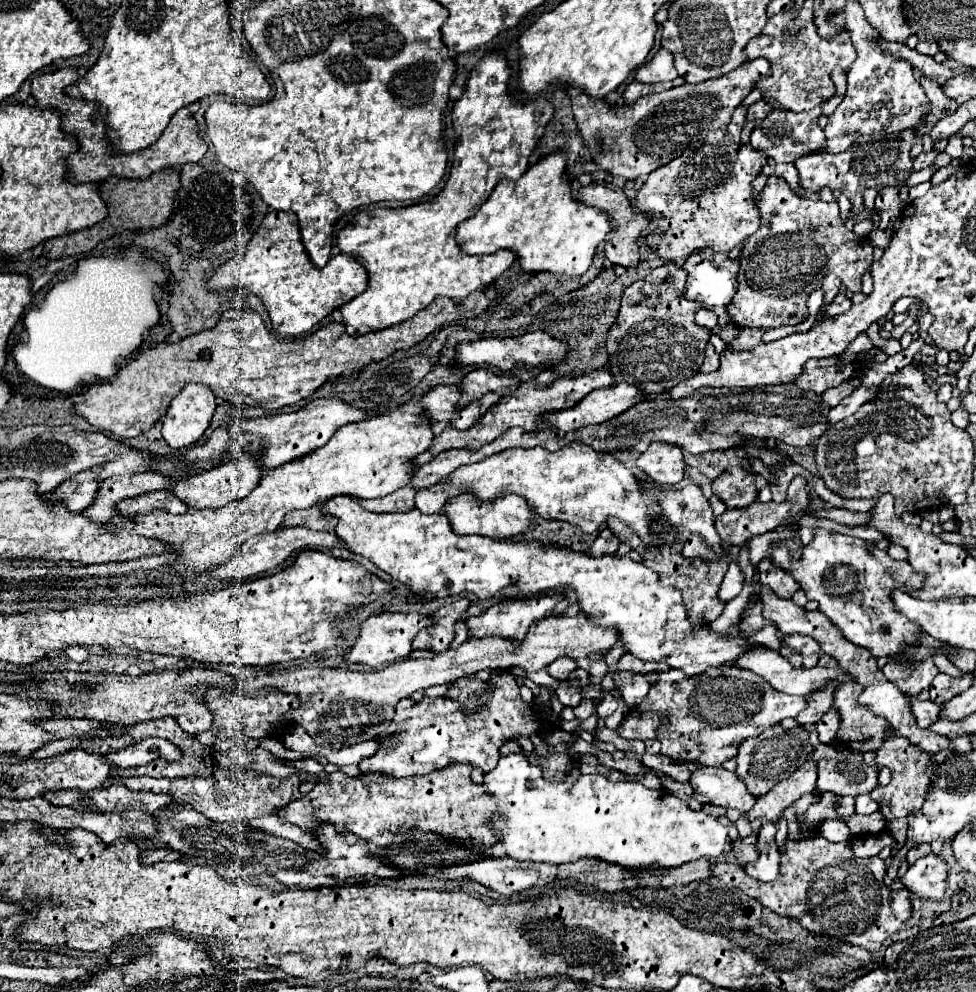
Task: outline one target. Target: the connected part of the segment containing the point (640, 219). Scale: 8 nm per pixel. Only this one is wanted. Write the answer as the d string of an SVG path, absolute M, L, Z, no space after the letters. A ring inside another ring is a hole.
M590 184L586 188L580 188L578 198L580 198L580 202L584 202L588 206L600 208L612 220L612 224L614 224L614 232L610 234L610 238L606 240L606 246L604 246L604 256L612 264L620 264L624 268L636 266L640 262L640 252L638 252L640 246L638 246L638 240L644 236L644 230L650 226L652 218L650 216L642 216L642 212L638 212L632 206L632 202L628 200L628 196L622 190L614 190L614 188L602 186L602 184Z

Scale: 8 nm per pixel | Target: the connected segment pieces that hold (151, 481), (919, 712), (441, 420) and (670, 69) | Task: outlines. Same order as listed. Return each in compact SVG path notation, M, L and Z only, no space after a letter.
M146 470L130 476L106 478L104 482L100 482L92 508L86 508L82 516L88 516L88 520L94 520L94 522L110 522L110 516L114 516L114 506L120 500L134 498L144 492L164 490L172 482L174 482L172 478L166 478L154 470Z
M910 698L910 700L912 700L912 712L916 714L916 720L918 720L920 728L928 728L940 718L942 706L932 704L930 700L926 700L926 702L922 702L918 698Z
M436 386L422 398L422 406L428 418L432 420L432 432L436 436L440 436L444 426L452 422L458 400L460 400L458 386Z
M660 48L656 52L656 56L638 68L636 72L636 80L644 82L644 84L656 84L656 82L664 82L664 80L674 80L678 76L674 64L672 64L672 52Z

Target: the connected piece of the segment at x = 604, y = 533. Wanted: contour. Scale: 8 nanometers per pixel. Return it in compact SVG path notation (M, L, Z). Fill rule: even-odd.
M602 528L598 538L594 540L594 544L590 548L590 554L592 556L606 556L606 554L612 556L612 554L616 554L618 544L620 544L620 540L612 534L612 530L610 528Z

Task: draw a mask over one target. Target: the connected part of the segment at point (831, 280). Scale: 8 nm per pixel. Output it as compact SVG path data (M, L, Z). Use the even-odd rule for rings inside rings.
M832 274L822 276L822 290L826 292L826 296L824 296L824 308L830 304L832 296L836 296L840 292L840 286L842 286L842 280L838 276L832 276Z

